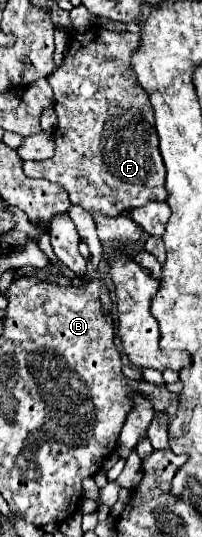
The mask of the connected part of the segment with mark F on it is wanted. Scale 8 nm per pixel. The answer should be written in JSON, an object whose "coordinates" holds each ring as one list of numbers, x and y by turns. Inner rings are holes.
{"coordinates":[[92,26,86,32,72,32,62,68,48,76,56,100,54,110,58,114,58,126,54,130,56,154,44,162,26,162,24,172,30,178,46,178,62,186,68,190,70,202,80,204,88,212,118,216,148,200,166,200,166,172,158,148,152,104,148,102,148,94,136,86,136,74,132,74,130,66,138,46,140,34,134,32,110,32,100,26]]}

